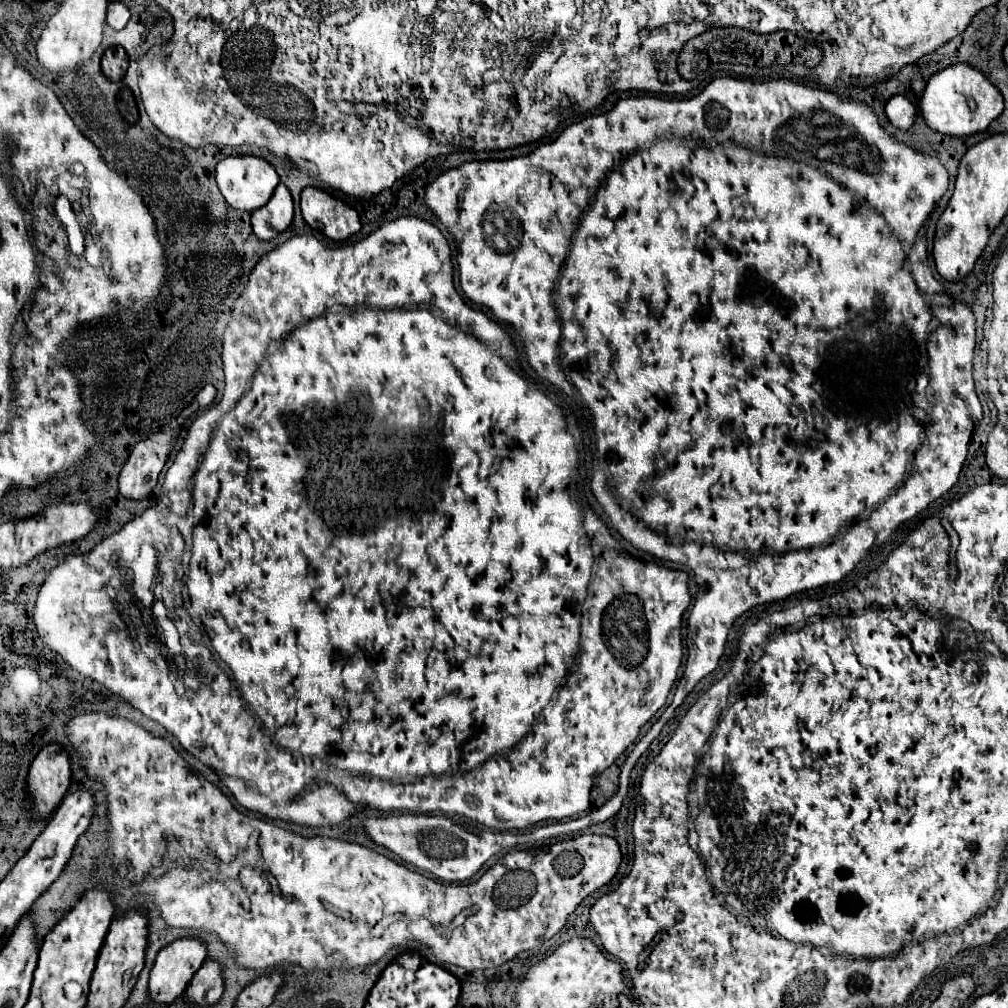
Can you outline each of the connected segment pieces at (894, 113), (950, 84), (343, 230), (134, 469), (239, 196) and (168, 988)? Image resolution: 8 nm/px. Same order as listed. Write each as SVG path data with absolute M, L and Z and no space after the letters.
M892 96L886 104L886 116L896 128L908 130L916 120L916 108L906 96Z
M966 62L936 72L928 80L920 100L920 112L926 118L926 124L946 136L970 136L982 132L994 118L1002 114L1002 110L1004 104L1000 90L980 70Z
M322 188L302 190L302 216L306 224L334 242L346 240L360 230L358 212Z
M138 442L120 472L120 494L130 500L146 498L158 484L164 462L166 454L158 454L158 446L154 442Z
M228 156L222 162L218 162L218 166L216 166L216 182L218 182L218 188L224 196L224 200L232 208L244 210L244 212L254 212L270 200L276 186L280 184L280 178L278 178L276 170L264 158L258 158L258 156Z
M178 938L164 946L150 972L150 996L170 1004L186 990L194 972L206 960L206 944L200 938Z

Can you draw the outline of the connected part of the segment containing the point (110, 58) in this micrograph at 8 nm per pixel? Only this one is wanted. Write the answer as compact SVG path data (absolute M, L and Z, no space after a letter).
M122 46L108 48L102 56L102 74L112 82L120 82L128 68L128 56Z

